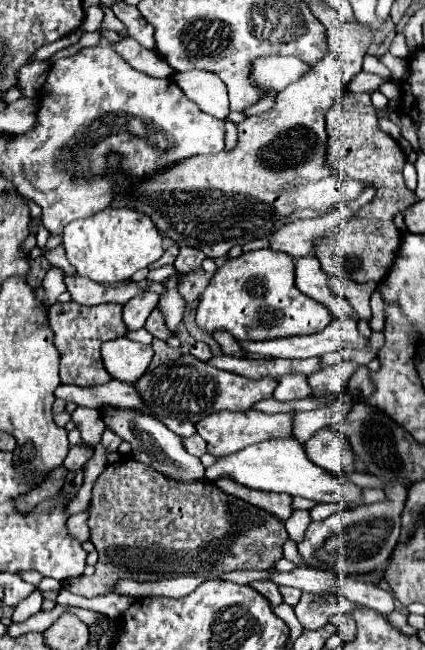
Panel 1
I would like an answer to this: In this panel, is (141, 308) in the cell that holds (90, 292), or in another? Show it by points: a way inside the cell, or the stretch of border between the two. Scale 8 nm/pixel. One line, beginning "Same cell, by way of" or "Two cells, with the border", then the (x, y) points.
Two cells, with the border (123, 306), (132, 297), (141, 295), (142, 293), (148, 291)

